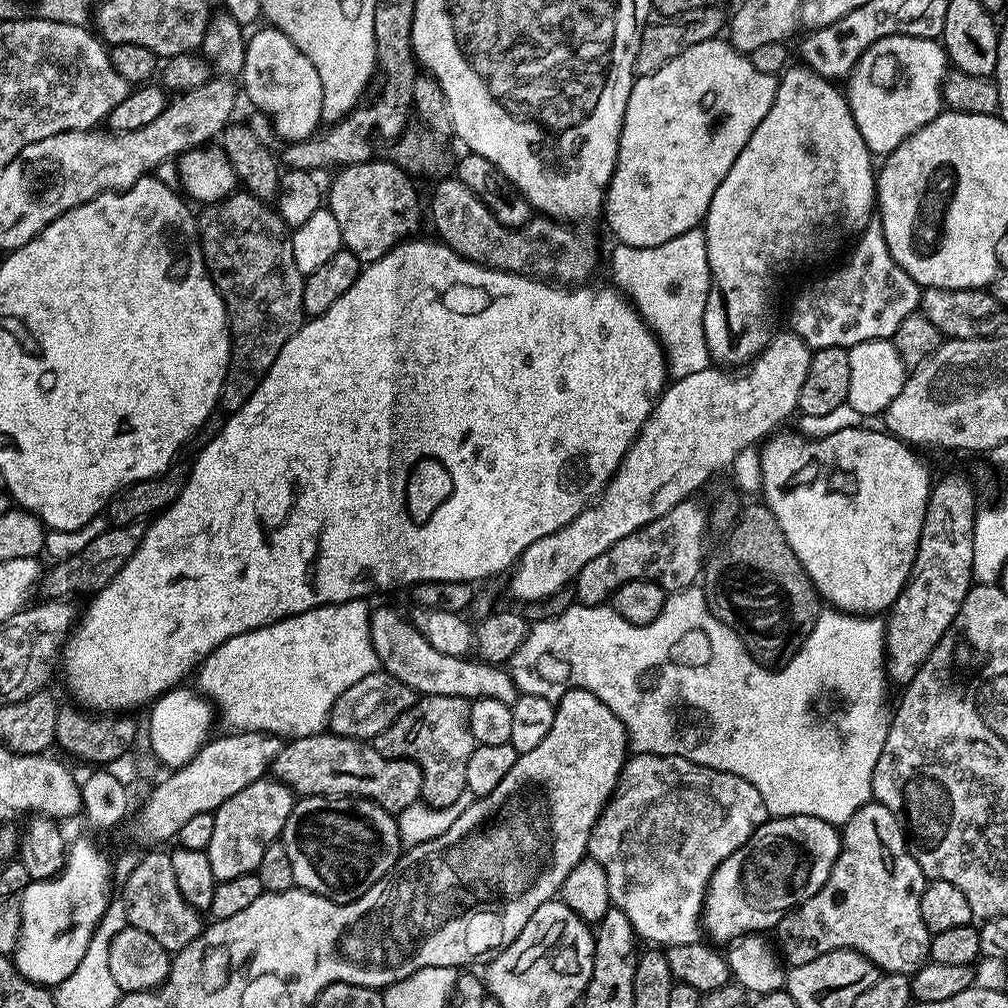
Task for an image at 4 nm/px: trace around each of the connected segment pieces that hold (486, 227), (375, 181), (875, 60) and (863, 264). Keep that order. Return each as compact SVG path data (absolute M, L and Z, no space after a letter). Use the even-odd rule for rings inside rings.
M455 178L444 180L432 192L432 224L436 227L435 235L443 243L450 245L462 258L487 268L497 268L503 272L518 272L522 276L535 276L537 280L555 282L560 286L580 286L596 268L600 260L600 248L588 232L575 232L571 223L553 220L550 216L533 215L520 228L507 228L490 214L490 210L465 184Z
M373 158L361 164L343 165L335 173L337 176L333 178L332 185L327 185L326 188L326 206L334 214L338 230L342 230L342 245L364 266L382 258L397 244L415 237L419 233L416 231L420 228L420 196L412 185L413 177L391 159L380 159Z
M890 34L865 50L846 81L846 95L852 117L858 126L858 134L862 134L873 157L889 156L899 144L906 142L906 138L922 130L922 126L934 122L934 118L940 115L945 107L944 77L949 71L948 53L945 52L943 43L936 38L927 40L921 36Z
M869 226L859 233L856 244L856 249L852 252L852 257L841 266L837 272L832 272L829 276L824 276L821 280L813 282L809 288L804 288L796 296L796 301L792 304L792 324L790 324L791 331L795 332L797 336L801 336L808 344L809 348L815 350L817 348L853 348L858 342L866 342L867 340L887 340L895 337L898 326L902 326L902 322L911 312L917 311L920 306L920 293L922 291L921 285L914 282L914 278L910 278L910 274L906 274L906 270L902 270L902 266L898 266L898 262L894 262L894 258L890 254L890 246L886 244L884 231L879 226Z

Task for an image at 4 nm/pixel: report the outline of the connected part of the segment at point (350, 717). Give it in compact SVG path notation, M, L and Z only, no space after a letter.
M383 670L371 672L336 699L328 715L327 731L335 736L348 736L351 740L371 741L389 728L407 708L415 706L417 699L417 689L398 682L398 678Z

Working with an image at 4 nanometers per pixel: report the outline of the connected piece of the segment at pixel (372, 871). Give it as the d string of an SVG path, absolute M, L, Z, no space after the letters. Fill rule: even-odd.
M305 796L297 799L282 833L282 843L286 846L286 854L290 854L290 867L294 869L295 887L318 894L335 904L357 900L400 859L402 845L396 822L393 813L362 796Z

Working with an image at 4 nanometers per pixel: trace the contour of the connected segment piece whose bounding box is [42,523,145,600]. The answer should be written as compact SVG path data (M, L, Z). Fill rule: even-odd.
M143 523L127 524L121 528L109 527L108 531L98 534L98 538L94 538L94 542L90 542L90 546L86 546L86 550L82 550L77 556L71 556L69 560L56 560L53 568L43 573L43 595L49 600L62 600L71 597L71 592L99 592L112 581L118 570L122 570L122 566L126 566L126 562L142 542L144 530Z

